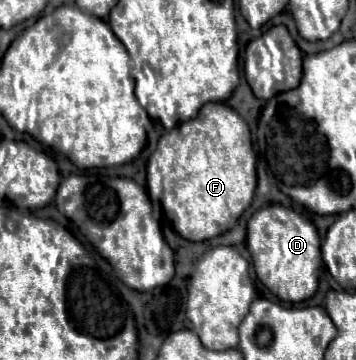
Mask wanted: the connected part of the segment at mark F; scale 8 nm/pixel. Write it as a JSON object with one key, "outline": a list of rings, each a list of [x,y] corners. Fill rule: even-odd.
{"outline":[[[221,102],[205,104],[199,110],[197,118],[175,126],[171,132],[159,138],[159,146],[147,163],[146,182],[151,201],[155,202],[155,206],[161,204],[162,211],[171,220],[173,228],[185,240],[201,242],[231,230],[237,218],[249,208],[257,186],[255,154],[249,126],[231,106]]]}

